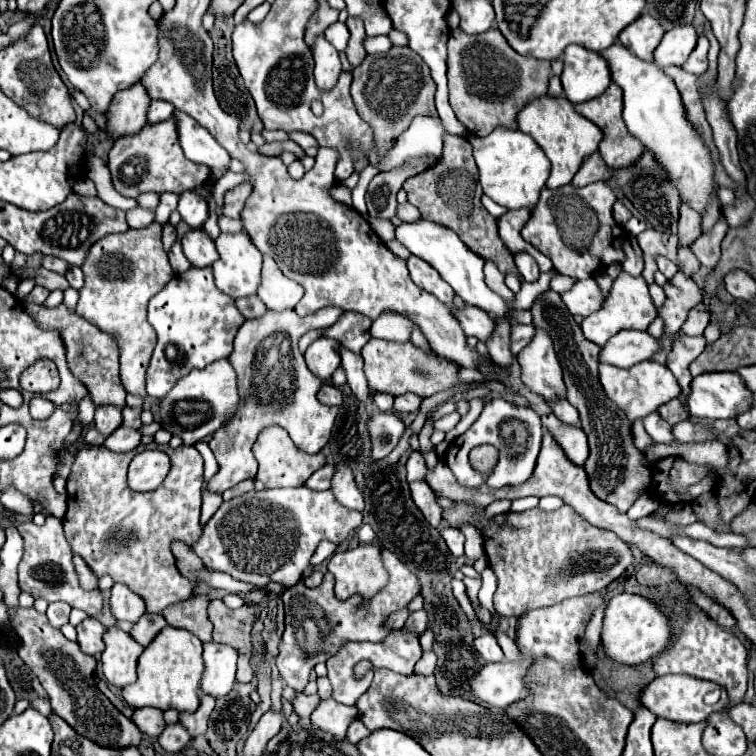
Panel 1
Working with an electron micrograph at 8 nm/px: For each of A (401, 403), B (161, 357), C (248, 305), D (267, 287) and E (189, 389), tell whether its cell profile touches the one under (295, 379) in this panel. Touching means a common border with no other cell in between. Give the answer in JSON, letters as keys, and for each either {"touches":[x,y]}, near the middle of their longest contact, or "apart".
{"A":"apart","B":{"touches":[234,338]},"C":{"touches":[256,318]},"D":{"touches":[280,311]},"E":{"touches":[237,395]}}

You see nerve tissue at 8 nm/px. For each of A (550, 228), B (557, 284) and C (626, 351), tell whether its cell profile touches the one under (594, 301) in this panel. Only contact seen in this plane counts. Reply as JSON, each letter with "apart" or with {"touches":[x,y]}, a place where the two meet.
{"A":{"touches":[585,278]},"B":{"touches":[571,288]},"C":"apart"}

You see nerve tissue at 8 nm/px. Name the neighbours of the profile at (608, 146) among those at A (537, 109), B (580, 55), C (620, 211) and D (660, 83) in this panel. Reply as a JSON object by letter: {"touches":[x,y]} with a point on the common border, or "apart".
{"A":{"touches":[594,124]},"B":{"touches":[594,97]},"C":"apart","D":{"touches":[622,115]}}

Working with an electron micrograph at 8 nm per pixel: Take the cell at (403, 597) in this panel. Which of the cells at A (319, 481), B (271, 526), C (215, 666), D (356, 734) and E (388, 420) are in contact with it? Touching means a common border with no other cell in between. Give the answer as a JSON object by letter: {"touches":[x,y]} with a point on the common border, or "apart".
{"A":"apart","B":{"touches":[294,584]},"C":"apart","D":"apart","E":"apart"}

